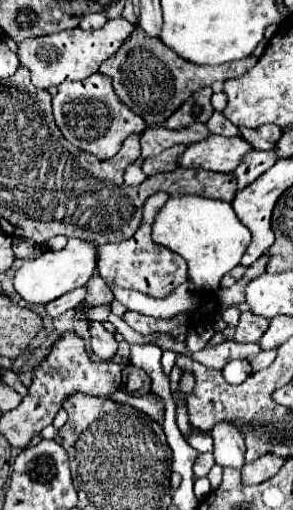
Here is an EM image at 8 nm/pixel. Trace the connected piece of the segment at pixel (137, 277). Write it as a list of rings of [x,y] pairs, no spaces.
[[[156,192],[144,202],[144,218],[130,240],[98,246],[98,272],[108,284],[126,290],[138,290],[152,298],[166,298],[186,282],[186,260],[182,260],[170,248],[164,248],[152,240],[154,216],[166,204],[166,198],[170,198],[166,192]]]

